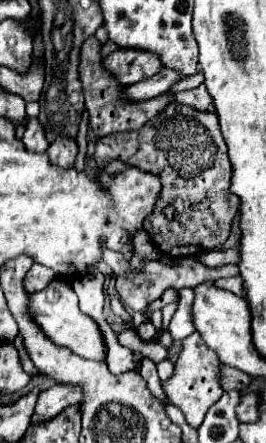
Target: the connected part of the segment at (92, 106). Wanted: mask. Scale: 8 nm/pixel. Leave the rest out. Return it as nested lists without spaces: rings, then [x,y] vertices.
[[[90,36],[84,44],[82,44],[82,60],[80,60],[80,80],[82,80],[82,88],[84,88],[84,100],[86,100],[86,110],[90,114],[90,126],[94,130],[94,134],[98,138],[112,134],[112,132],[124,132],[124,130],[138,130],[142,128],[148,120],[152,120],[154,116],[158,116],[158,112],[162,112],[162,108],[166,108],[172,102],[178,104],[186,104],[198,110],[210,110],[212,106],[212,96],[208,94],[206,86],[200,84],[198,88],[192,90],[184,90],[184,92],[166,92],[160,94],[156,98],[150,100],[140,100],[140,102],[130,102],[124,100],[124,90],[126,88],[118,88],[118,84],[114,84],[114,76],[110,76],[106,72],[106,68],[102,68],[102,44],[96,40],[96,36]]]

